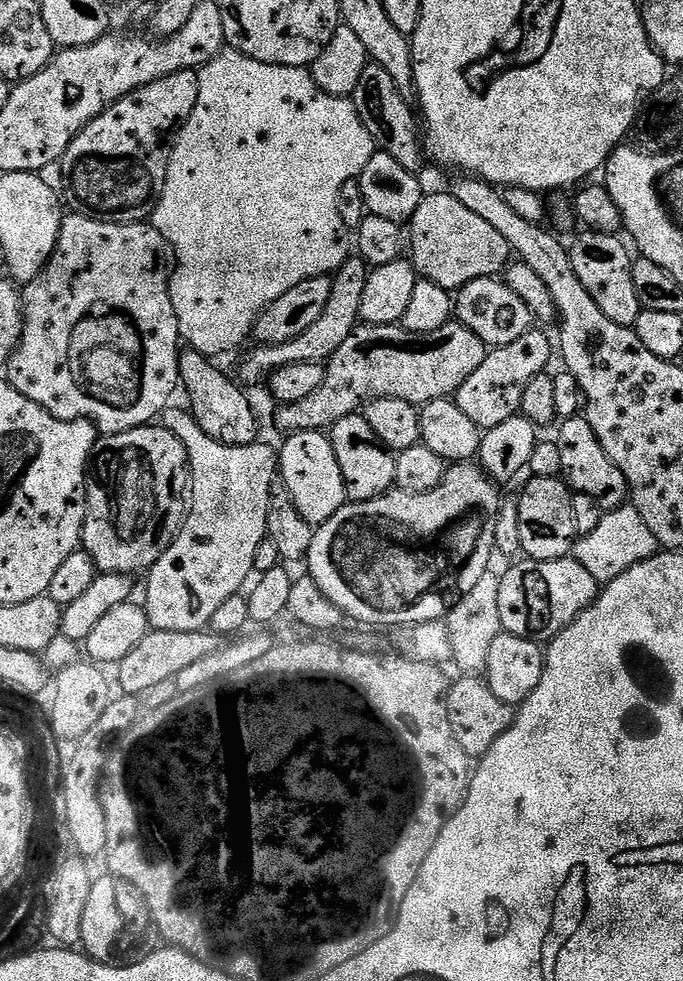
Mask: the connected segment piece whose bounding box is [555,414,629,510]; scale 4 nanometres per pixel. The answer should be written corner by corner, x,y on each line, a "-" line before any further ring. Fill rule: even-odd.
577,414
565,419
560,425
560,436
557,435
555,441
558,450
562,450
562,476
568,487
573,493
590,494
590,498
594,498
594,502
598,502
605,510
625,507
629,499
626,478
622,470
618,470
614,462
610,462
606,450
602,450
594,430
590,430
587,419

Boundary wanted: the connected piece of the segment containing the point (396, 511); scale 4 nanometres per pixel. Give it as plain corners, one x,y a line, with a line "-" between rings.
456,462
448,469
444,475
444,480
434,490
426,494
406,494
399,490
385,492
384,495
373,500
357,500
355,502
346,502
326,523
319,525
314,531
314,542
310,542
310,550
306,557
307,575
311,576
313,582
338,606
338,610
344,612
349,621
357,620
360,624
381,624
387,630
395,630
401,626
413,626
418,624
430,623
432,621
443,621
448,613
464,595
477,585
478,580
482,578
484,572
489,571
488,564
494,557
494,528
495,520
498,518
502,493
501,490
485,472
479,463
476,462

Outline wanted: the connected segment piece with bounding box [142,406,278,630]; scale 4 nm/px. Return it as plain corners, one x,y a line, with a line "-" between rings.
169,406
162,413
163,427
171,430
174,435
186,446
186,454
188,455
188,471
190,473
190,503
186,508
184,524
180,527
179,534
174,538
172,545
166,550
166,554
162,554
162,558
158,558
158,562
147,573
148,593
142,599
143,607
148,614
149,625
155,630
204,630
208,628
210,618
214,618
218,606
222,606
222,602
226,602
226,598
237,595
241,591
240,588
244,583
249,583
248,575
254,572
254,554
258,551
258,542
266,539
268,531
266,530
266,514
268,513
268,503
272,497
272,486
278,480
278,452
275,447
271,448
268,444
257,442
250,446
226,446
214,442
214,438
210,438
202,430
202,426
198,426
196,419
192,417
191,411
187,407
175,408

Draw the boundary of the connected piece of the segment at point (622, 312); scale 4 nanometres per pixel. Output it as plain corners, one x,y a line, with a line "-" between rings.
592,229
581,233
574,242
571,241
569,247
571,261
579,281
586,287
586,294
594,298
598,310
602,310
602,314
610,318
610,322
618,322
618,326
632,328
642,309
638,302
638,290
634,290
634,258
631,249
628,250
620,240
621,237
615,233
598,232

